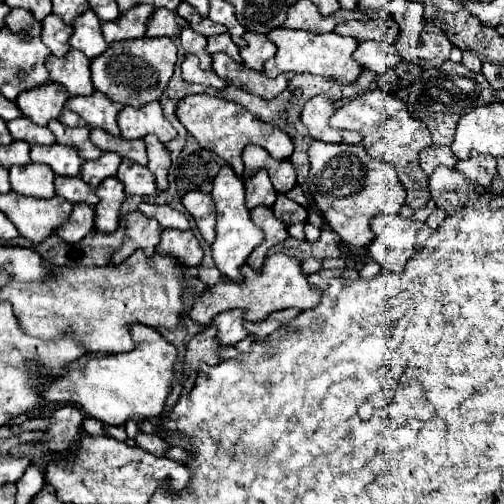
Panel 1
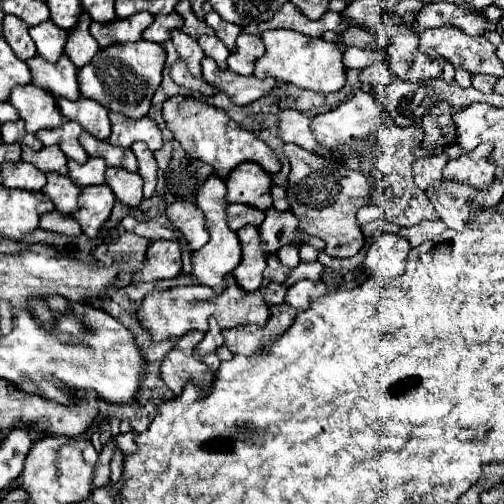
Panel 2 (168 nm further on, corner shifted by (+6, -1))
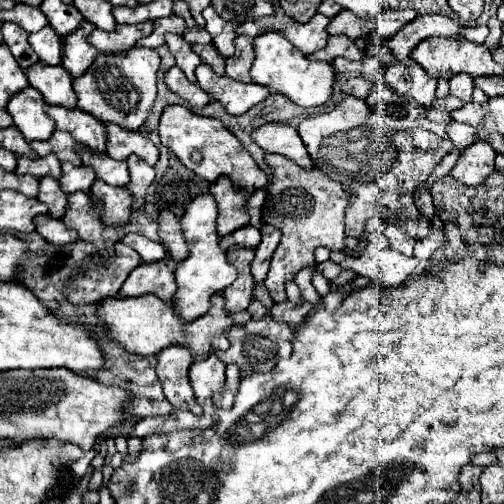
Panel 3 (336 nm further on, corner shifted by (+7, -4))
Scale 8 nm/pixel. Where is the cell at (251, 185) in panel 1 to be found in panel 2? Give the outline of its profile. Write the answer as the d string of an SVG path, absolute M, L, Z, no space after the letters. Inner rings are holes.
M227 205L227 225L231 231L239 231L245 225L259 227L263 223L265 213L253 209L249 205Z

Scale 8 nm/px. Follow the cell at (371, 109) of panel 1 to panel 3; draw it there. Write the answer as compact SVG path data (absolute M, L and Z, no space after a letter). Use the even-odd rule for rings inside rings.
M348 96L332 112L302 120L298 132L314 166L324 170L328 178L340 182L350 194L350 206L346 208L348 236L362 234L364 222L378 216L414 238L424 238L432 232L432 220L420 216L420 210L414 206L414 192L428 180L440 158L452 150L452 140L440 138L424 128L392 132L388 136L384 132L384 136L380 136L368 126L370 114L372 110L366 100ZM348 130L352 130L352 134L346 134Z

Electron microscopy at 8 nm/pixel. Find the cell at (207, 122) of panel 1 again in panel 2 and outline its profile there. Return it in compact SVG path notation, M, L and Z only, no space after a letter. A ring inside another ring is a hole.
M171 97L163 105L163 119L167 123L167 129L173 133L173 137L181 143L181 147L193 159L213 165L217 177L221 179L225 179L233 167L245 161L257 163L269 175L275 175L281 169L275 153L271 153L271 149L263 141L253 137L249 131L241 129L235 121L231 121L227 113L221 113L221 109L213 109L211 105L199 103L191 97Z

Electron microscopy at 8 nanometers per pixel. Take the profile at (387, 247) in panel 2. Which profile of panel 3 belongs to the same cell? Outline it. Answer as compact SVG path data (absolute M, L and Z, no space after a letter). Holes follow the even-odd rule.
M384 232L367 235L368 242L358 258L347 256L340 263L345 270L354 270L357 275L366 276L371 283L381 288L402 286L410 276L422 272L422 264L416 258L408 258L390 248Z

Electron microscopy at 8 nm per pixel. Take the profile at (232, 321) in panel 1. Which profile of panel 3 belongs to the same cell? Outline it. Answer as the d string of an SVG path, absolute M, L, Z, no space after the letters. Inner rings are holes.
M210 352L206 360L194 362L190 368L190 382L198 404L204 408L204 414L208 412L214 416L212 394L220 392L224 386L224 368L226 364L216 356L216 352Z

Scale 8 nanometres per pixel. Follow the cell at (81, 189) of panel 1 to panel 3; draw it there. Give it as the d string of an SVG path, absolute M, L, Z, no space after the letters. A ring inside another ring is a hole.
M52 176L40 178L38 200L42 200L48 206L48 214L52 218L62 218L68 208L68 196L62 192L60 184Z

